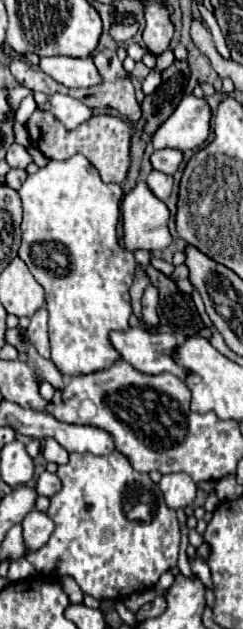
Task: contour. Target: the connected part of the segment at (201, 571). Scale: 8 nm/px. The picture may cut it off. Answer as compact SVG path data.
M195 556L191 561L191 569L197 575L197 577L202 581L205 587L212 589L212 577L207 562L201 560L199 557Z

